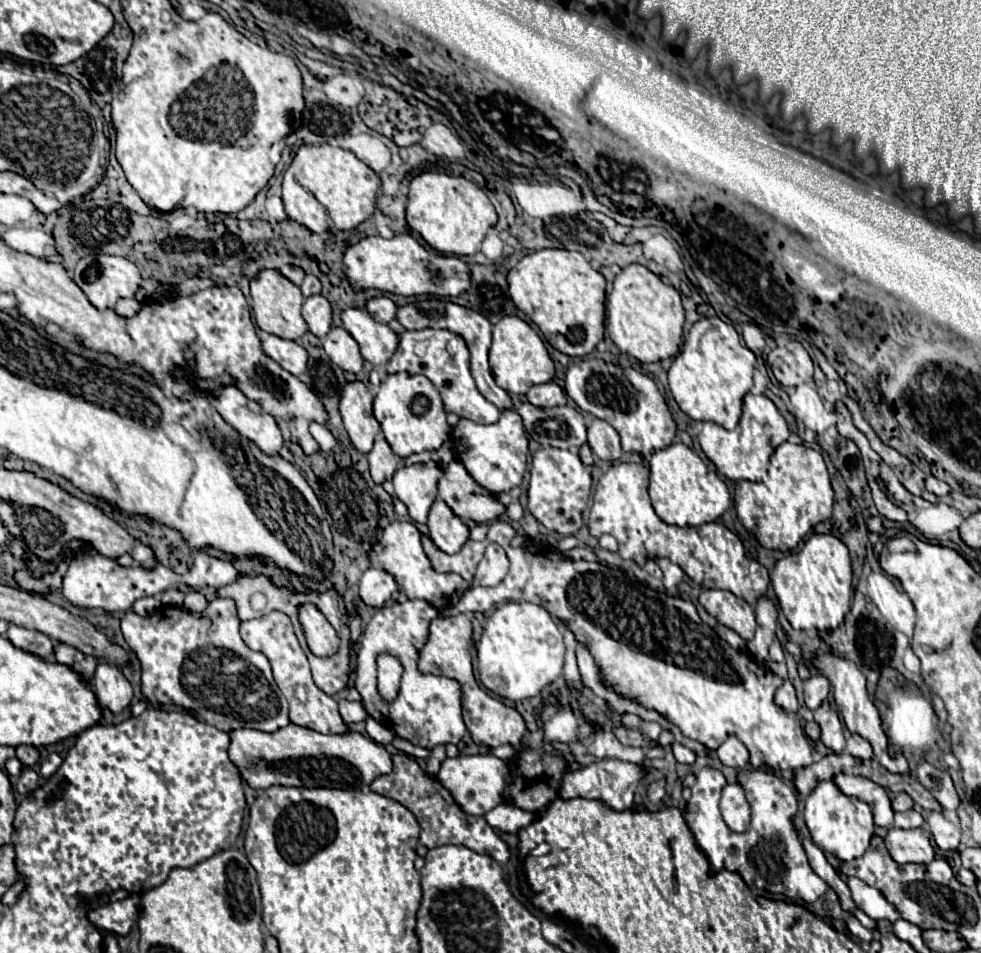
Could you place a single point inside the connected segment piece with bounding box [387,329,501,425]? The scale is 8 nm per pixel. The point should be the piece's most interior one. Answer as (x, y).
(442, 356)

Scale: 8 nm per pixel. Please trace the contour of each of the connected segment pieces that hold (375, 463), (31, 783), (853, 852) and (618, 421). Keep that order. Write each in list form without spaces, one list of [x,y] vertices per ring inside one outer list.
[[[379,433],[375,437],[373,449],[367,453],[367,461],[369,461],[369,467],[371,467],[373,481],[375,483],[383,483],[385,479],[391,479],[393,477],[395,469],[399,467],[401,457],[391,451],[391,447],[385,441],[385,437]]]
[[[25,767],[19,777],[18,785],[16,785],[17,792],[27,794],[33,791],[37,787],[37,779],[39,779],[39,775],[31,767]]]
[[[823,781],[809,793],[805,801],[805,823],[811,831],[813,841],[823,849],[831,851],[841,861],[861,857],[875,831],[871,807],[857,797],[843,795],[833,781]]]
[[[581,359],[569,367],[565,379],[565,391],[583,411],[603,421],[611,421],[611,425],[621,437],[623,451],[635,451],[647,455],[669,447],[677,433],[677,425],[655,381],[643,373],[635,375],[637,377],[633,385],[627,377],[625,379],[613,377],[603,359]]]

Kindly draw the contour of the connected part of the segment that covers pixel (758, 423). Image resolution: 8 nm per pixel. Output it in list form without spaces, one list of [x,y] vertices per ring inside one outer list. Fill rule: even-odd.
[[[747,393],[739,425],[733,431],[727,431],[717,423],[711,421],[703,423],[703,429],[699,433],[699,443],[705,455],[717,465],[717,469],[725,477],[733,481],[743,481],[743,479],[763,481],[767,477],[769,457],[783,441],[787,441],[787,437],[789,437],[789,425],[775,407],[775,403],[765,395]]]

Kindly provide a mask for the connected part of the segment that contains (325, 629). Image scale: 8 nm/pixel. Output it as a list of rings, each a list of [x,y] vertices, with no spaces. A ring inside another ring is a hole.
[[[303,605],[299,609],[299,622],[305,634],[309,648],[319,657],[335,653],[339,647],[339,637],[327,619],[315,609],[315,605]]]

